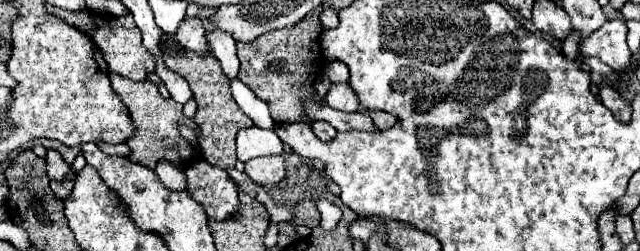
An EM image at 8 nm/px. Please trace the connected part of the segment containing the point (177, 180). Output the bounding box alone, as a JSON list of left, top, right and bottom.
[155,160,187,190]

